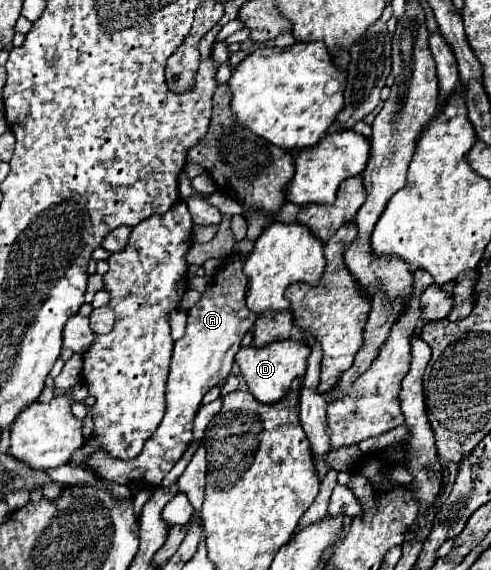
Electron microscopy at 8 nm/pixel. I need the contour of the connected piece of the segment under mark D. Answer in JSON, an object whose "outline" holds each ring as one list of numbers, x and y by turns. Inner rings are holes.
{"outline":[[287,339,283,343,275,343,263,349,257,347,243,347,237,351,235,361,241,367,241,373,249,385,249,393,259,401,259,403,275,403,279,399,283,399,289,393,289,387,293,383,293,379,303,379,307,373,307,359,309,359,311,347,303,341,293,341]]}

